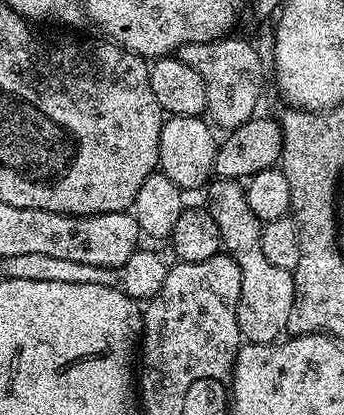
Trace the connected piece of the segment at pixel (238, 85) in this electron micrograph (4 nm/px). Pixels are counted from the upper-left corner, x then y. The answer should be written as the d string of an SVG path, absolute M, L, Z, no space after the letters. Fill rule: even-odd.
M223 37L212 41L192 41L178 48L176 58L184 61L188 69L198 74L204 81L206 94L205 114L215 124L233 129L255 118L258 98L262 95L262 63L257 46L246 39Z

